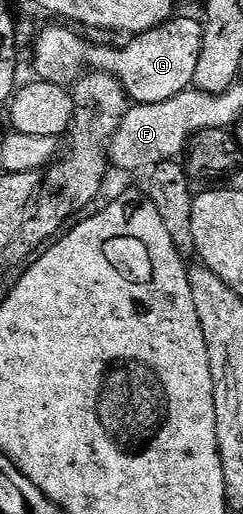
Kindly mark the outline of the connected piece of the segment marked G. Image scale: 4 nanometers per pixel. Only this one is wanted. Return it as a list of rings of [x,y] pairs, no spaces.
[[[173,16],[153,30],[135,35],[125,46],[99,46],[75,34],[71,25],[56,25],[60,26],[41,29],[30,50],[32,66],[36,69],[35,77],[41,82],[68,88],[85,72],[112,74],[124,85],[129,99],[136,104],[158,104],[162,100],[170,100],[194,83],[198,56],[202,52],[204,27],[192,18]]]

